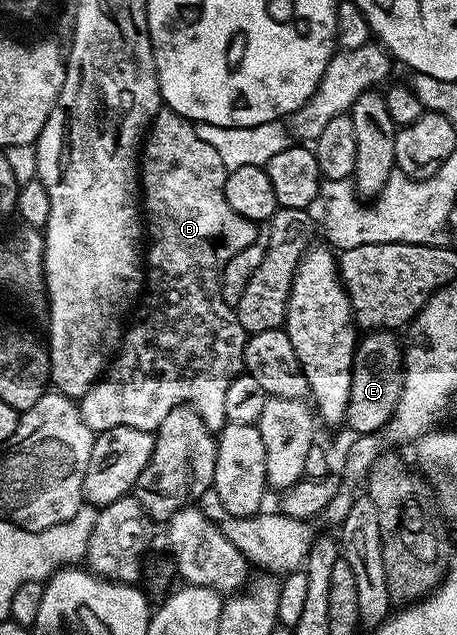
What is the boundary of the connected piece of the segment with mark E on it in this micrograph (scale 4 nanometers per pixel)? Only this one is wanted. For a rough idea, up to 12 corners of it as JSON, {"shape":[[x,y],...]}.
{"shape":[[372,329],[352,358],[344,423],[383,432],[404,383],[402,343]]}

